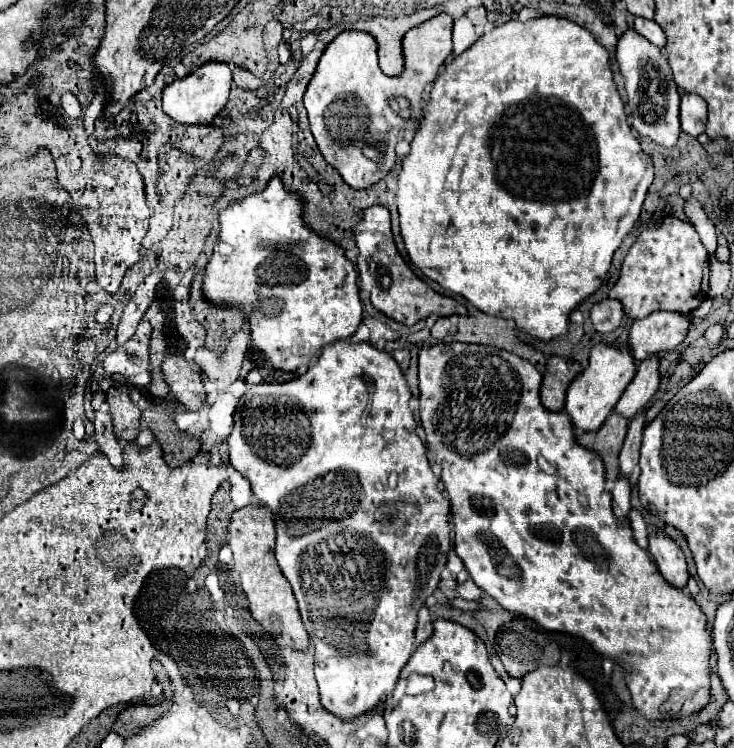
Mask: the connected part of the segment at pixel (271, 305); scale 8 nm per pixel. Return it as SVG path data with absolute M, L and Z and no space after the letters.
M272 177L262 193L228 205L220 211L222 231L204 277L204 295L210 301L240 305L250 323L252 346L270 357L272 365L282 371L296 371L302 365L310 365L326 343L350 339L362 323L360 287L354 263L346 259L344 249L314 235L314 231L302 223L300 215L300 199L288 193L278 177Z

